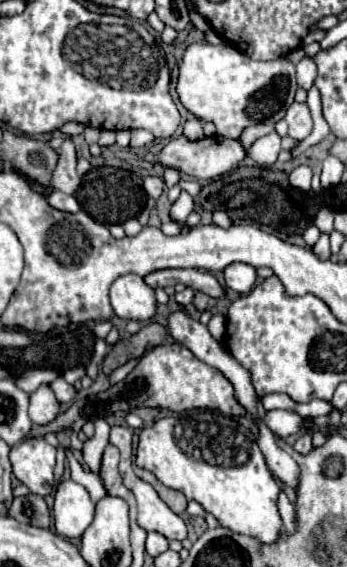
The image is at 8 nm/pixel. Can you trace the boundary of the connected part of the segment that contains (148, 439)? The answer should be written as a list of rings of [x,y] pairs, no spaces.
[[[193,410],[181,416],[159,418],[149,428],[143,428],[139,434],[137,466],[153,472],[165,486],[181,490],[187,500],[199,502],[219,520],[221,526],[245,536],[253,536],[259,542],[277,540],[281,530],[281,516],[277,512],[279,486],[265,464],[265,456],[257,446],[257,438],[235,418],[223,416],[213,410]]]

